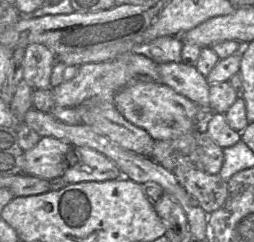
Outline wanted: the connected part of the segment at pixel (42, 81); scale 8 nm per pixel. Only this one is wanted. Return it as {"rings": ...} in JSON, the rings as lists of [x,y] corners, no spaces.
{"rings":[[[33,43],[26,47],[24,55],[24,77],[33,89],[49,89],[53,86],[55,54],[45,45]]]}

